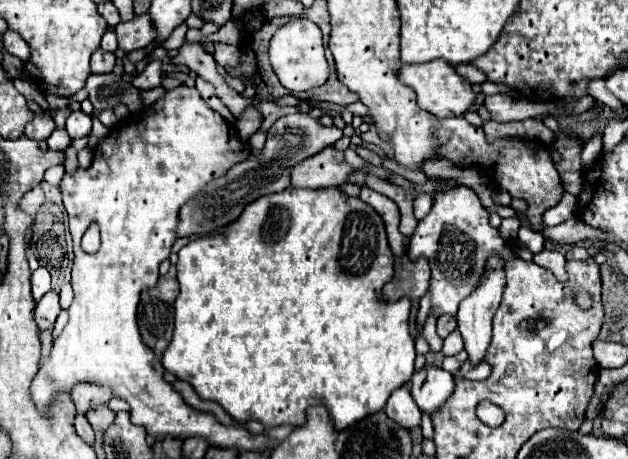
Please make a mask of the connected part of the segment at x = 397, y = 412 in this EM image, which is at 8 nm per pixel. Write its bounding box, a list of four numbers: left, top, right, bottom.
[386,388,422,430]

